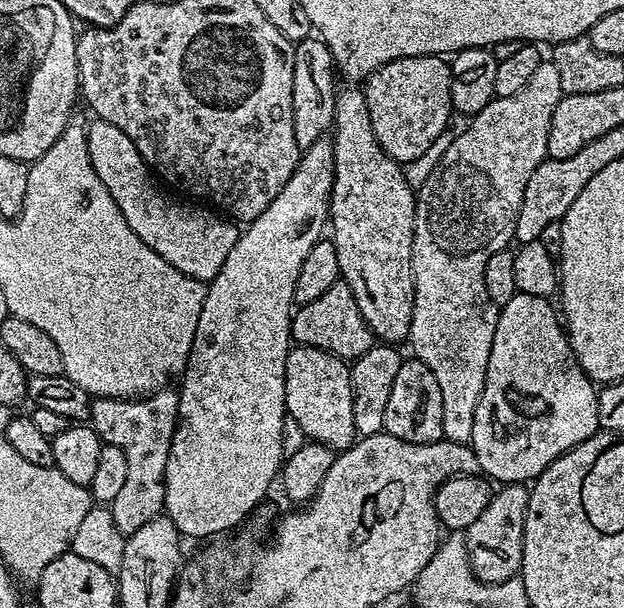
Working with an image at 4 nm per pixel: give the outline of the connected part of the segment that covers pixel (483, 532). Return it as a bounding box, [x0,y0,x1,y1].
[463,484,530,582]

